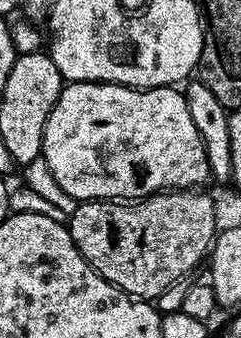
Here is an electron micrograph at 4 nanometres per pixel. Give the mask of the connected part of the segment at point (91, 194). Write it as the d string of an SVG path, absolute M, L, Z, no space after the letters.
M70 82L60 91L58 100L50 112L50 120L46 120L44 133L44 153L42 162L48 165L52 178L69 194L72 200L139 200L149 194L158 194L170 190L190 190L203 187L204 181L209 181L210 164L206 160L206 148L198 128L194 128L194 120L190 117L190 108L186 104L183 93L170 86L153 86L137 88L134 86L119 86L116 82Z

